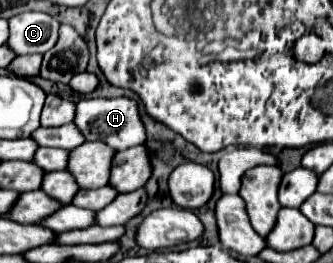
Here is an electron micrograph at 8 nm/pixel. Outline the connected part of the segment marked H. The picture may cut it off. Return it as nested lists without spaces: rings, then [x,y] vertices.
[[[83,98],[75,106],[73,124],[79,126],[85,140],[107,142],[113,150],[125,150],[145,142],[145,128],[139,118],[137,102],[131,98]]]

